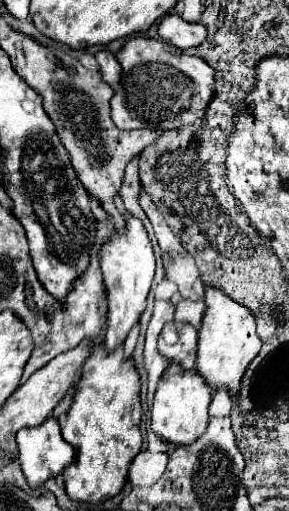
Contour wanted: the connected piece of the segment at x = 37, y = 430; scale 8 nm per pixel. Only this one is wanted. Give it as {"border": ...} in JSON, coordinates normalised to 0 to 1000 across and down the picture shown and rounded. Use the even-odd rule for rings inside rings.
{"border":[[[187,816],[159,820],[131,836],[69,840],[55,851],[55,863],[62,863],[69,914],[76,914],[76,926],[111,957],[131,957],[138,949],[152,949],[180,933],[208,933],[215,922],[256,902],[256,879],[249,879],[249,871],[228,871],[228,863],[215,863],[208,832]]]}

